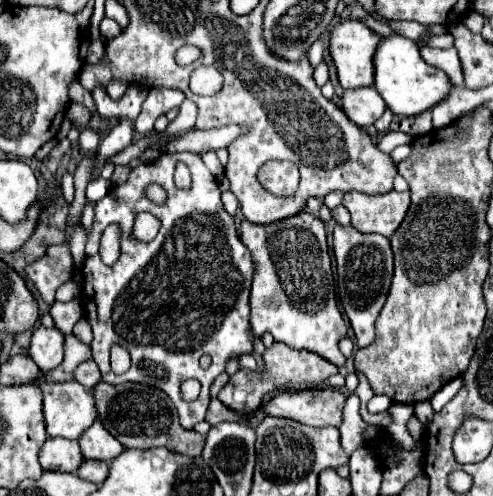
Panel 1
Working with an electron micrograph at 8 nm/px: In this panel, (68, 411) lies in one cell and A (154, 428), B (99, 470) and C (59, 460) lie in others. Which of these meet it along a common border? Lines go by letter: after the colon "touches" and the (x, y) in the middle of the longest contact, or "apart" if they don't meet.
A: touches (95, 404)
B: apart
C: touches (63, 438)

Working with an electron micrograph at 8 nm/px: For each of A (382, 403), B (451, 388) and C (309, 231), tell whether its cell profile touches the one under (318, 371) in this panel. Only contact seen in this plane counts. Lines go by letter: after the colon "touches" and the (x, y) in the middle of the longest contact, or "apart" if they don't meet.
A: apart
B: apart
C: touches (308, 351)

